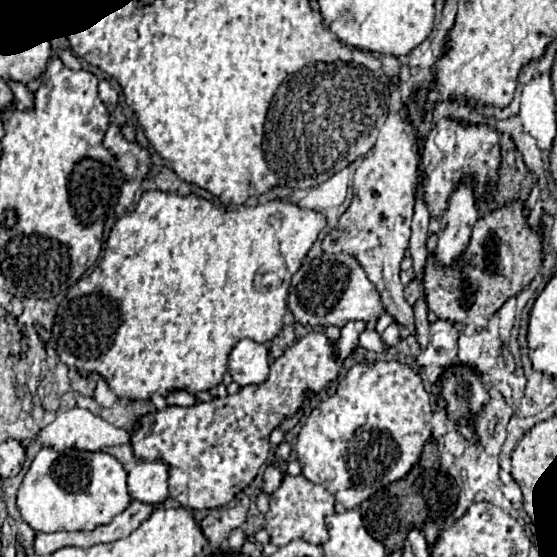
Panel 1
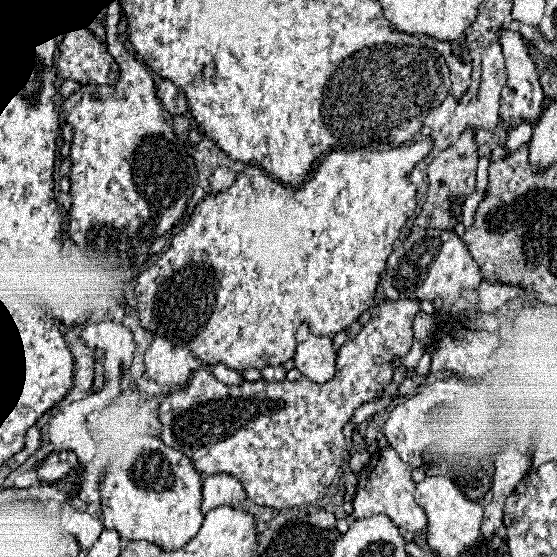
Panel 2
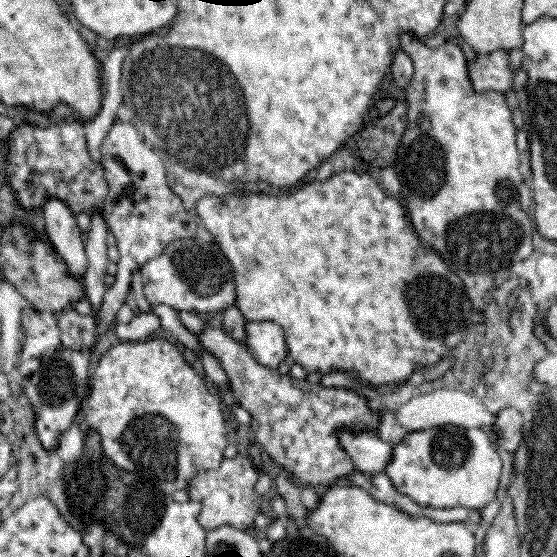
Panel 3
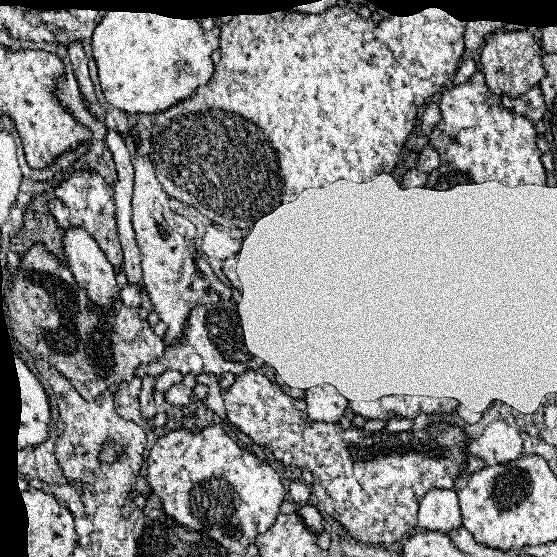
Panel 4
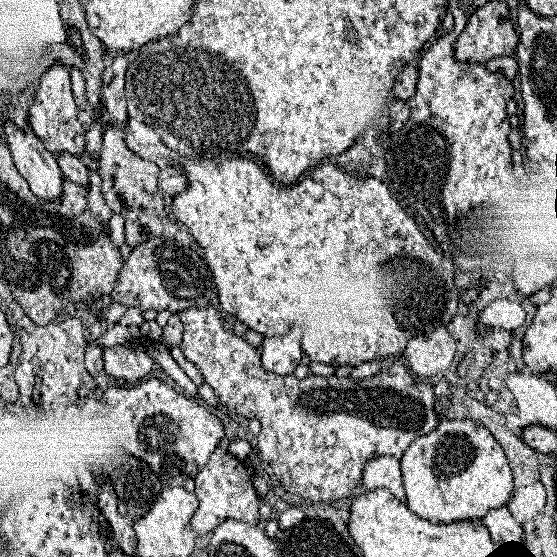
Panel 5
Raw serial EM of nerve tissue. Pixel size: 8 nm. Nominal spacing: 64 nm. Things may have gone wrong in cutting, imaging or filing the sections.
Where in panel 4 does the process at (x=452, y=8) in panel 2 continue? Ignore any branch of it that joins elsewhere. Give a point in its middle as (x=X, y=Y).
(x=151, y=53)

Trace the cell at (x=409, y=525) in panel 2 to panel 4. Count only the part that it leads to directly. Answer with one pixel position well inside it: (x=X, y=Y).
(x=292, y=553)

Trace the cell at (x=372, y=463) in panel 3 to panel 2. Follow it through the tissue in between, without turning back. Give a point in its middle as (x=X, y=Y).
(x=223, y=489)

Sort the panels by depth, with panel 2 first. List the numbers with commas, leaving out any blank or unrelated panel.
2, 5, 4, 1, 3

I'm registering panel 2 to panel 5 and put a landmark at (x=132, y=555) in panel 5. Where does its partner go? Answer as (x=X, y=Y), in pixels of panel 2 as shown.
(x=483, y=544)

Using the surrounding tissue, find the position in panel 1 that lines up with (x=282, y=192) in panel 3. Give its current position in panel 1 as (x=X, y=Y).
(x=233, y=210)

